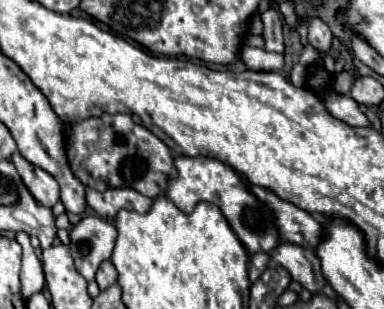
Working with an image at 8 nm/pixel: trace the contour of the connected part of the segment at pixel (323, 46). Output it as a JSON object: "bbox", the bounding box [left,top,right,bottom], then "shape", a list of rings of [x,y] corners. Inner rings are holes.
{"bbox":[309,16,333,52],"shape":[[[313,16],[309,20],[309,44],[321,52],[329,52],[331,42],[333,42],[333,34],[331,34],[329,26],[319,16]]]}

